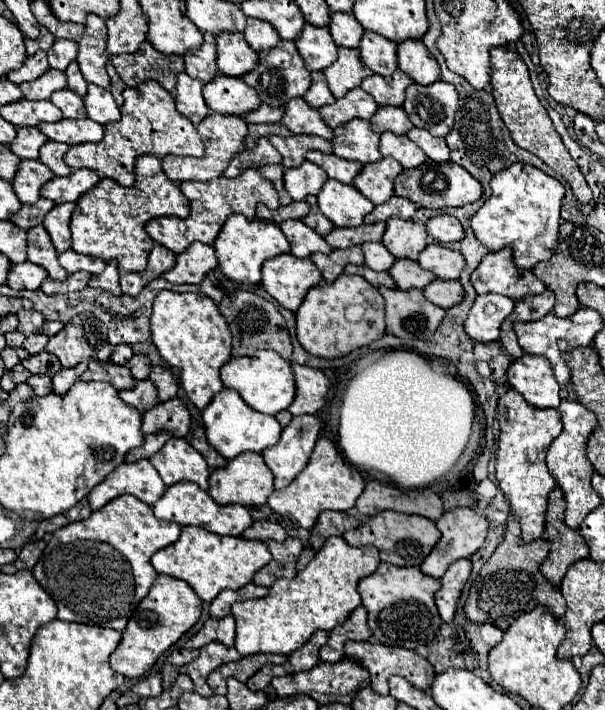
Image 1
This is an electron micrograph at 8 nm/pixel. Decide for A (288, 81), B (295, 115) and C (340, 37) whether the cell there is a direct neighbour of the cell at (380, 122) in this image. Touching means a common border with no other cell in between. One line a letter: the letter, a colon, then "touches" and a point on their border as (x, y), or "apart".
A: apart
B: apart
C: apart

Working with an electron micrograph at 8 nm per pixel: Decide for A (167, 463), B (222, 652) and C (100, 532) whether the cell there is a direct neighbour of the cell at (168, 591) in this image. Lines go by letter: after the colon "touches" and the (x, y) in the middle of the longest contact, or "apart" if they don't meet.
A: apart
B: apart
C: touches (139, 602)

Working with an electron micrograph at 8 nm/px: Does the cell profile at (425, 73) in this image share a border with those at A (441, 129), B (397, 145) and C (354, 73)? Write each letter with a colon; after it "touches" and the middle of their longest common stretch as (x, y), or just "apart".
A: touches (426, 84)
B: apart
C: apart

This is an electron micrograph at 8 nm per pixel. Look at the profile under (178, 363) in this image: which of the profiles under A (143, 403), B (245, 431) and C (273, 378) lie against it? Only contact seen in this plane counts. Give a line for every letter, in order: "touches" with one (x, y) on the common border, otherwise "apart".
A: apart
B: touches (212, 399)
C: touches (219, 372)

